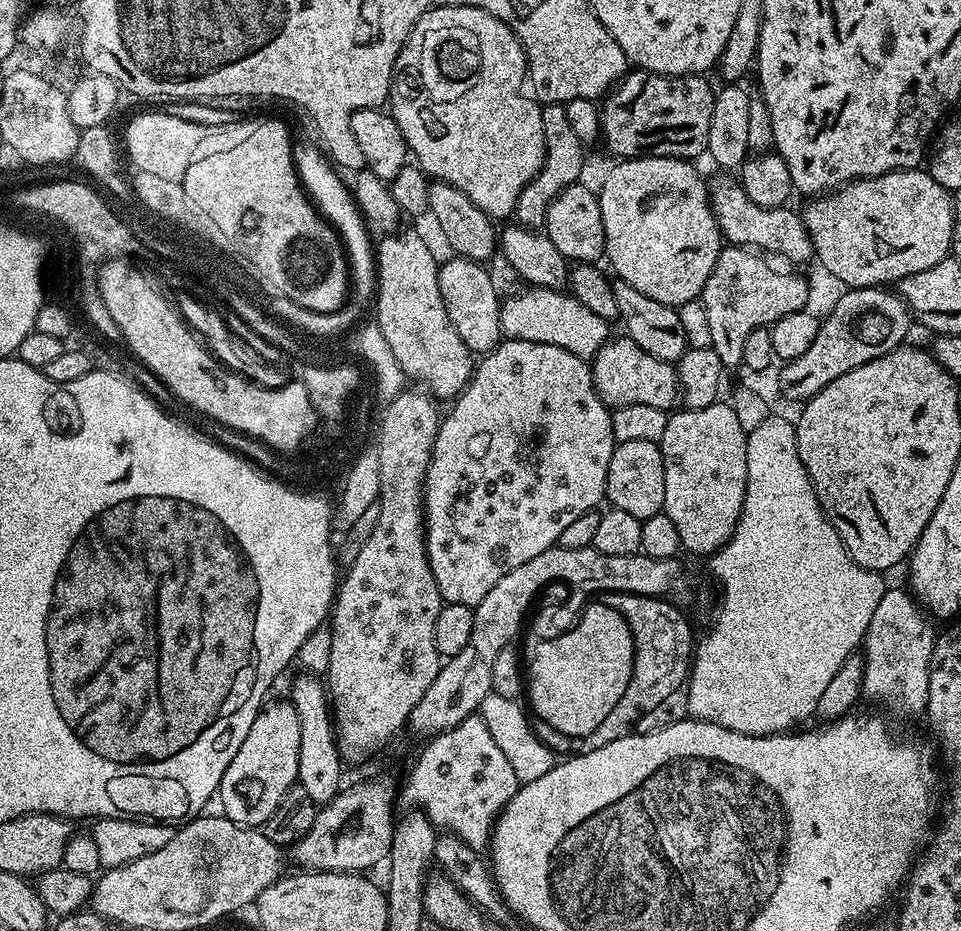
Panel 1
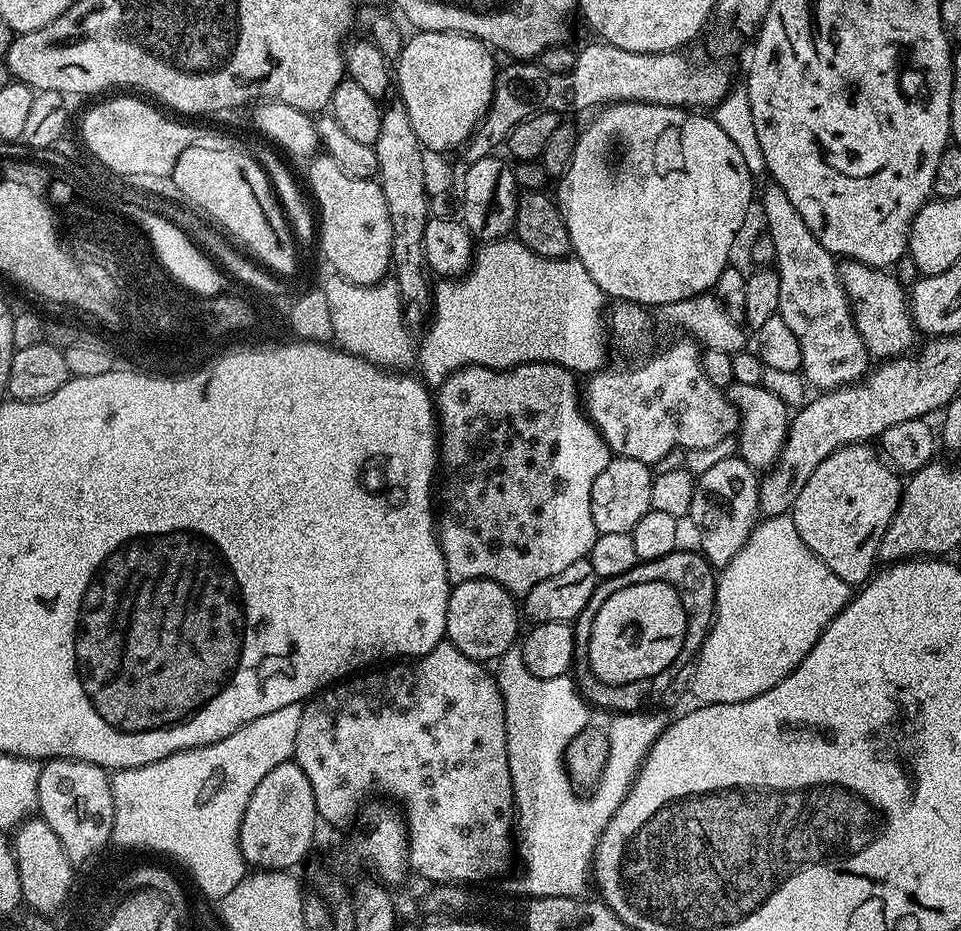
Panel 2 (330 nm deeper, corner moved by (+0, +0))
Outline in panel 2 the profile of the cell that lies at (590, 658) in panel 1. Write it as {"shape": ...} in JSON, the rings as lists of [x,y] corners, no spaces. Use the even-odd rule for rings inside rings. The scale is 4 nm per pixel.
{"shape":[[[641,582],[636,586],[626,586],[603,602],[594,617],[590,632],[589,666],[595,676],[607,684],[625,684],[639,680],[651,681],[659,671],[676,664],[675,660],[684,652],[687,618],[682,608],[682,598],[674,586],[666,582]]]}

